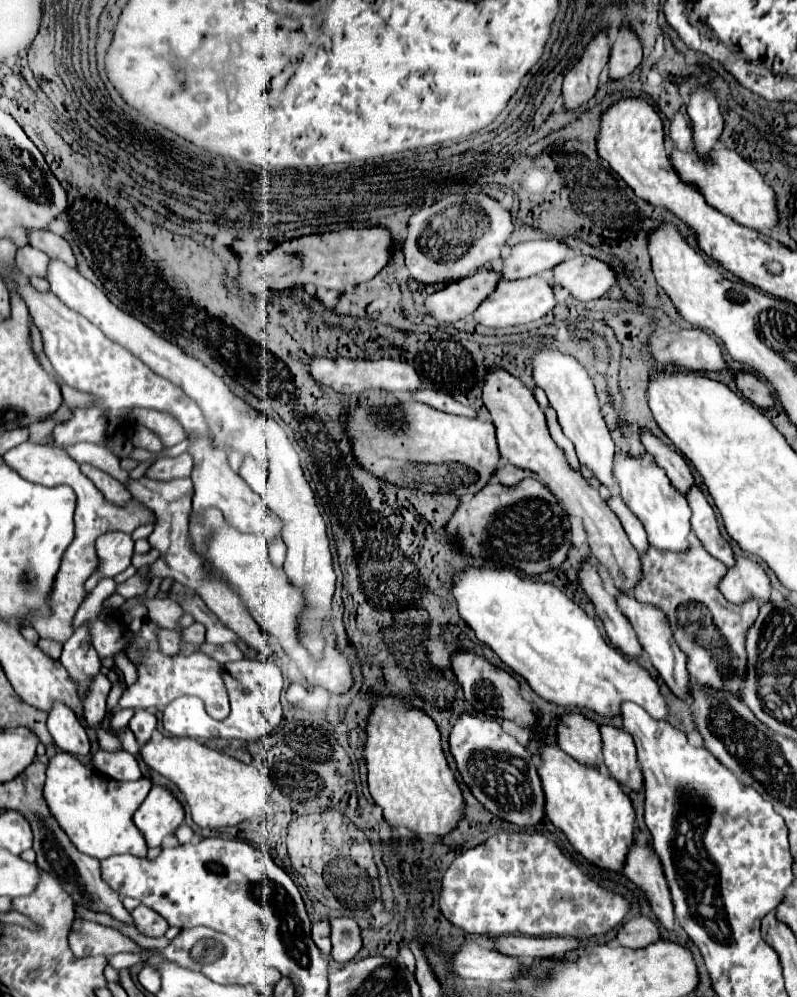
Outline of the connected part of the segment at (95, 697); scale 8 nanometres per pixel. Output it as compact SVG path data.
M99 673L91 679L91 685L87 689L87 695L83 703L85 705L85 721L91 729L95 729L107 713L105 699L107 699L109 691L111 691L111 683L103 673Z

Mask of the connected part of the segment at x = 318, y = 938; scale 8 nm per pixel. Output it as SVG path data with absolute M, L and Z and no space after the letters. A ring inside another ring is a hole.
M317 921L313 923L313 941L315 945L321 949L321 953L325 957L329 957L331 953L331 941L329 941L329 921Z

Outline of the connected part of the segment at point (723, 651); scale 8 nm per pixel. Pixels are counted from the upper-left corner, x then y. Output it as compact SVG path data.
M695 543L687 553L671 553L671 551L659 551L655 547L649 547L649 551L641 555L641 563L643 563L643 579L635 587L633 595L637 601L653 605L665 613L677 645L689 657L691 677L705 687L731 693L737 699L743 699L741 685L745 683L745 665L747 665L745 663L745 629L749 629L749 625L753 625L753 621L757 619L757 613L759 613L757 601L733 605L721 595L719 581L721 577L725 577L727 569L725 565L721 565L721 561L711 557L701 543Z

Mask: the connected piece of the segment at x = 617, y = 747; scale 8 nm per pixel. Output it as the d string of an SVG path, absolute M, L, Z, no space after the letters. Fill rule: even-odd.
M603 725L601 727L603 737L603 759L607 773L619 781L625 783L629 789L639 791L643 787L643 775L637 763L637 751L633 739L615 727Z

